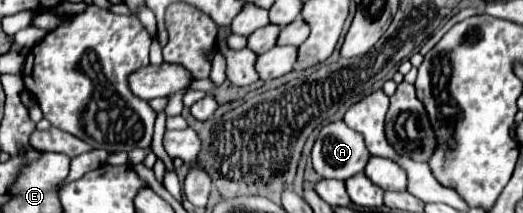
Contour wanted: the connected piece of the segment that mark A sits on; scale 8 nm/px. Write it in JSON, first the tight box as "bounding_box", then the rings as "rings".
{"bounding_box":[311,121,371,181],"rings":[[[337,121],[321,129],[311,157],[317,175],[347,181],[365,169],[371,155],[361,135],[349,131],[343,121]]]}

